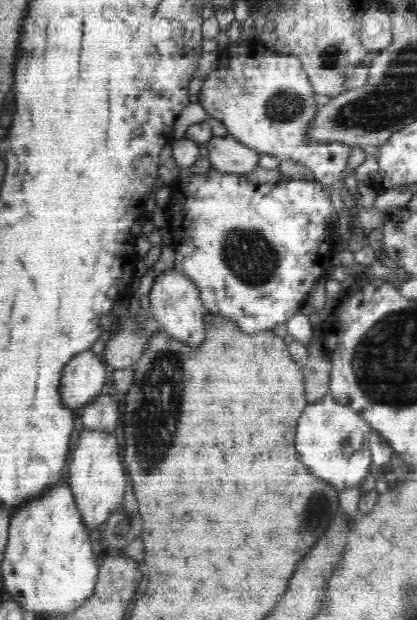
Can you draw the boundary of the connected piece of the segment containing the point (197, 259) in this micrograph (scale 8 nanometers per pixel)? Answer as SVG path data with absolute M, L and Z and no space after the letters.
M189 167L181 168L177 179L171 182L168 187L171 190L170 200L163 206L165 212L169 214L166 229L172 234L171 245L175 252L173 271L181 272L193 280L206 311L221 316L222 320L233 321L238 329L248 336L269 332L275 328L275 325L286 323L295 313L307 310L307 297L309 297L313 285L319 279L326 277L325 273L330 266L333 255L333 249L331 249L333 244L331 244L330 234L332 226L330 224L331 217L336 214L336 211L333 208L329 191L323 187L324 185L321 182L315 180L309 181L295 178L283 178L277 183L257 184L256 182L249 181L244 174L223 173L214 168L210 168L204 174L192 176L189 172Z

